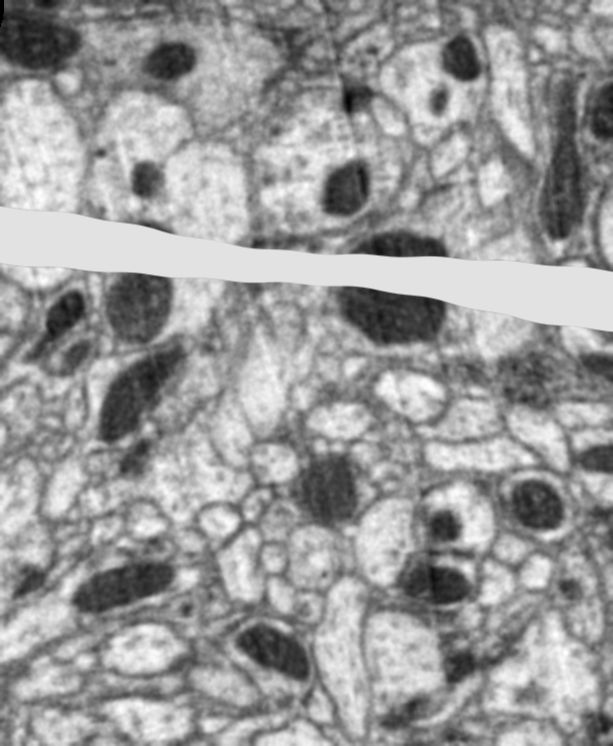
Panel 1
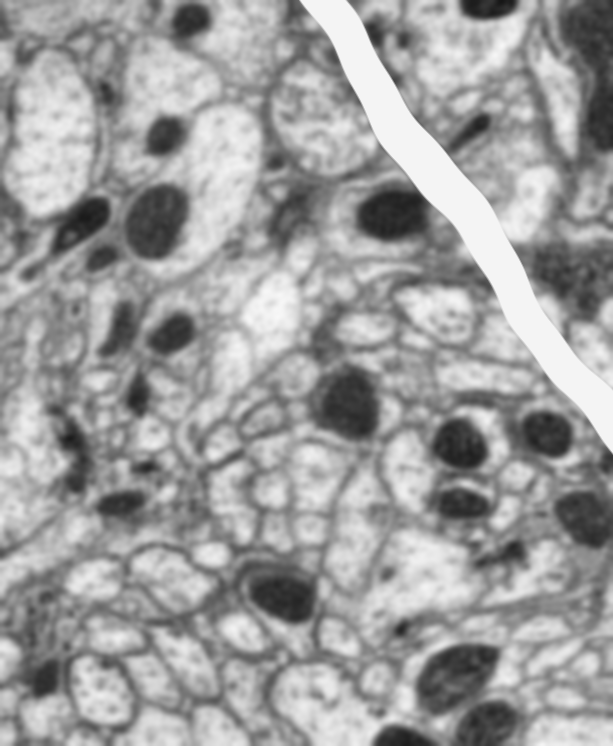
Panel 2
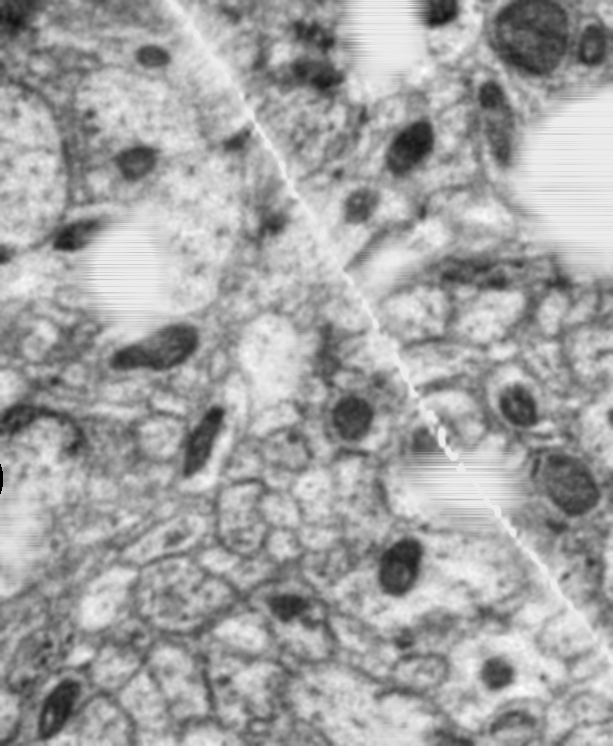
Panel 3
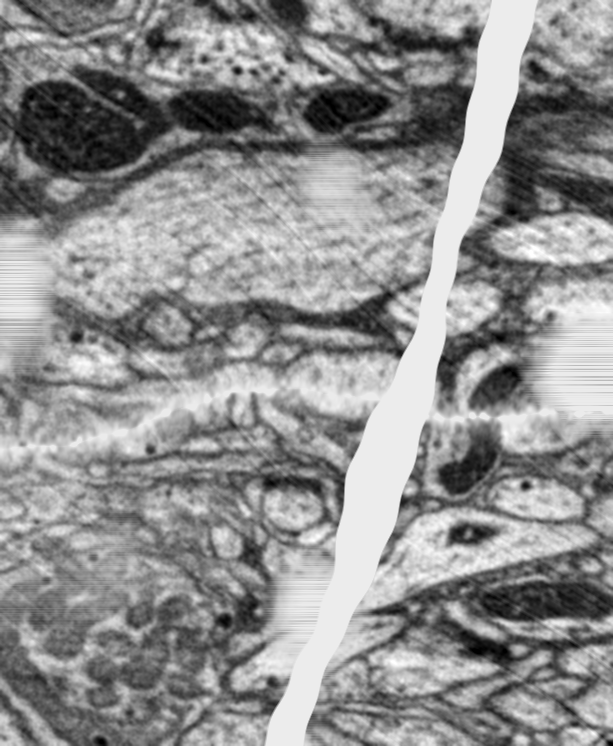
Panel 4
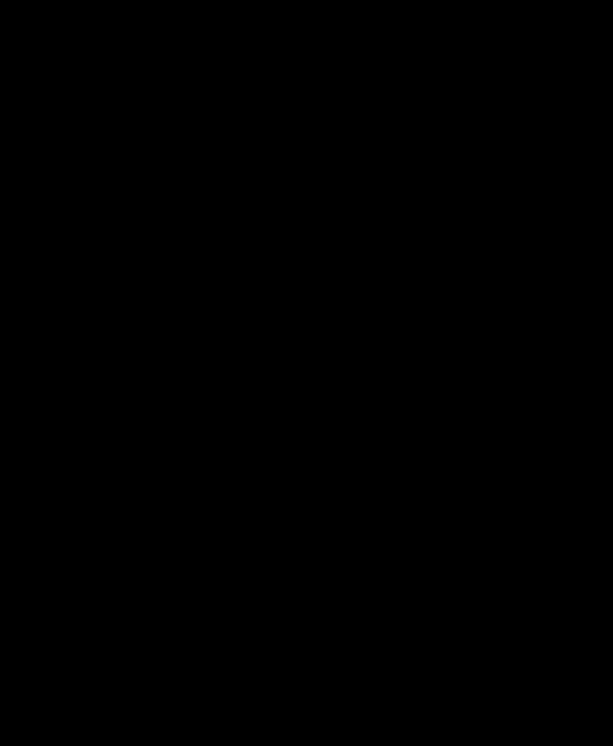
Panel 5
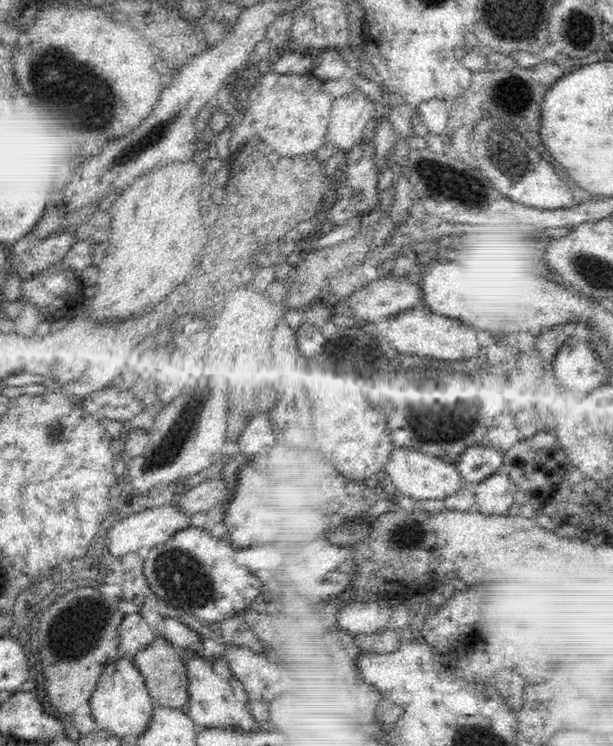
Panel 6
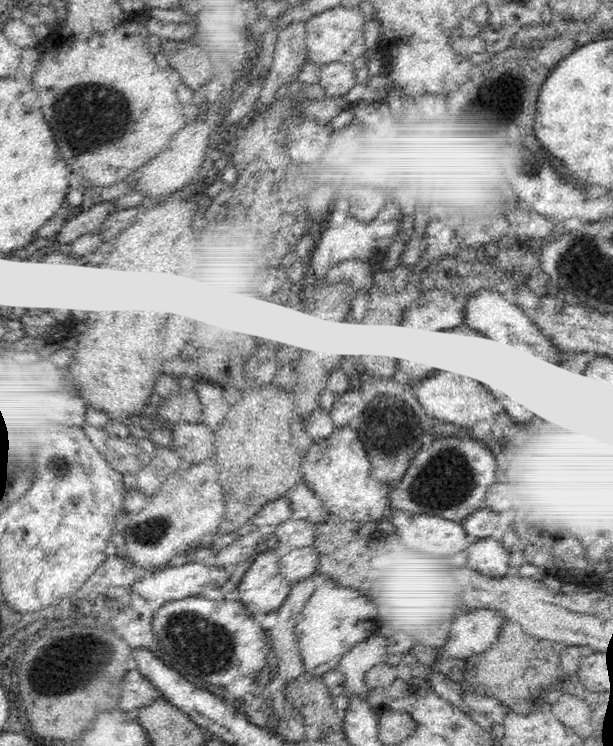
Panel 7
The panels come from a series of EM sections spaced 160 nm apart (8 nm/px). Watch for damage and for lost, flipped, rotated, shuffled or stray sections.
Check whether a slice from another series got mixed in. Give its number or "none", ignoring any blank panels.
4

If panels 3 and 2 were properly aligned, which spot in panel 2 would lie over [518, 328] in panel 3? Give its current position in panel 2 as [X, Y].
[582, 335]

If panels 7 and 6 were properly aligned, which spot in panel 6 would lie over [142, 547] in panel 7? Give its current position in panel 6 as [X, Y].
[137, 493]

